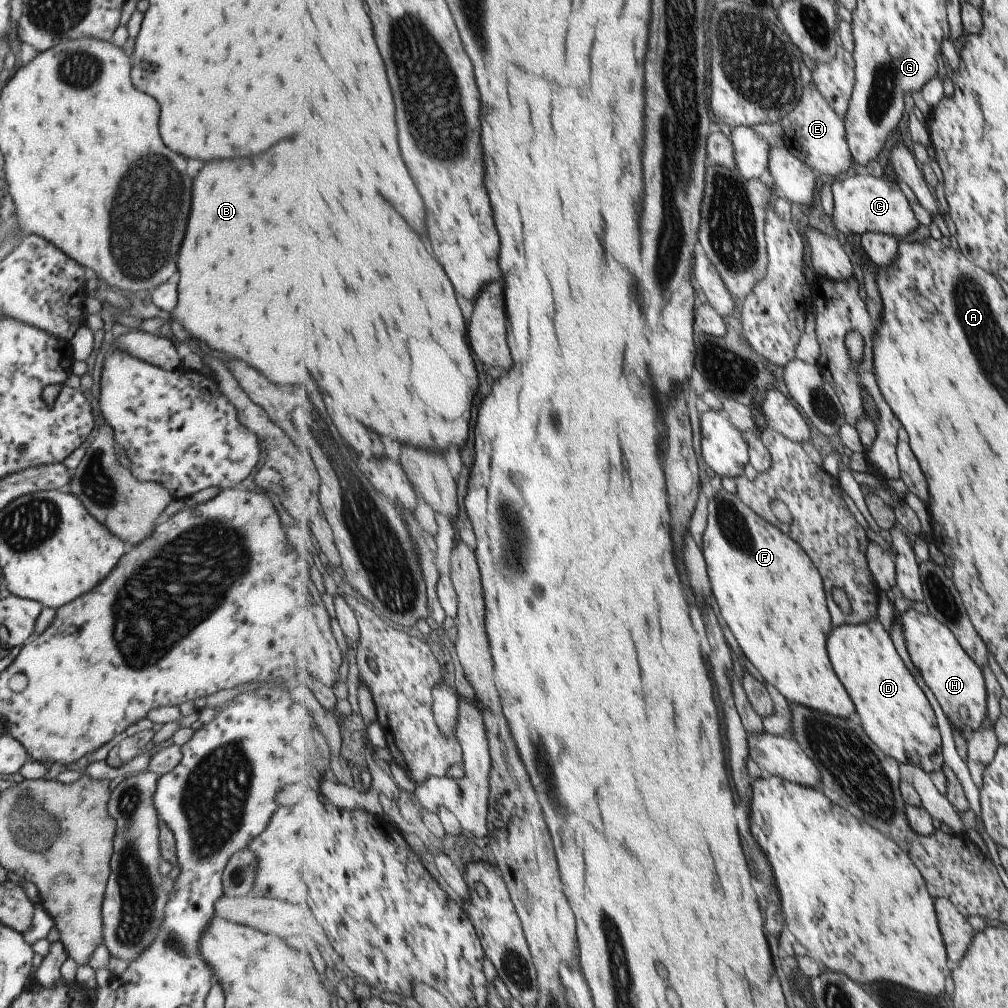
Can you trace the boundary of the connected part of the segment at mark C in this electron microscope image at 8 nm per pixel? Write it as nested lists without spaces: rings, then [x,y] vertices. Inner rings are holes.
[[[852,172],[830,182],[834,195],[832,222],[838,231],[845,235],[881,232],[901,240],[920,225],[912,204],[909,204],[901,188],[889,180],[883,180],[883,177],[875,178],[866,172]]]

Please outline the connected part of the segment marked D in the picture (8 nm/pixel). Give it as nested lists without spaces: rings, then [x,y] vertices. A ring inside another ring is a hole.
[[[878,618],[871,622],[835,626],[827,640],[827,648],[835,673],[842,680],[846,690],[850,692],[851,699],[854,700],[857,713],[862,720],[863,729],[875,745],[899,763],[913,764],[913,766],[923,768],[929,775],[935,770],[944,769],[943,740],[941,740],[935,710],[931,702],[927,700],[923,688],[917,684],[915,676],[905,666],[889,632],[883,628]]]

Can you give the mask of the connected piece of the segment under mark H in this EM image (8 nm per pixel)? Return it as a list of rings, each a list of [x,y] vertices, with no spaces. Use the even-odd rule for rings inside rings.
[[[909,608],[901,619],[906,648],[915,669],[933,692],[951,726],[961,730],[967,738],[971,732],[981,727],[986,716],[985,677],[981,668],[963,652],[963,646],[951,628],[933,615],[921,614]]]

